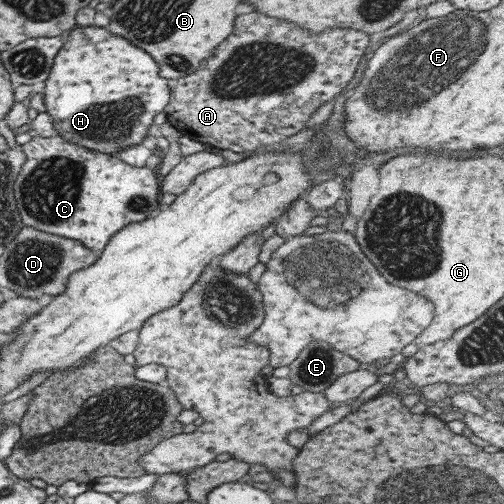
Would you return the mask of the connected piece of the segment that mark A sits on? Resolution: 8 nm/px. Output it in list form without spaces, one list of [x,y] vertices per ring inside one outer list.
[[[259,12],[241,14],[235,18],[233,32],[213,48],[211,58],[203,59],[191,74],[176,79],[165,108],[167,122],[191,140],[231,152],[249,153],[275,146],[303,129],[318,106],[341,93],[361,56],[368,50],[367,42],[368,34],[362,30],[331,28],[311,34],[291,22],[269,18]]]

